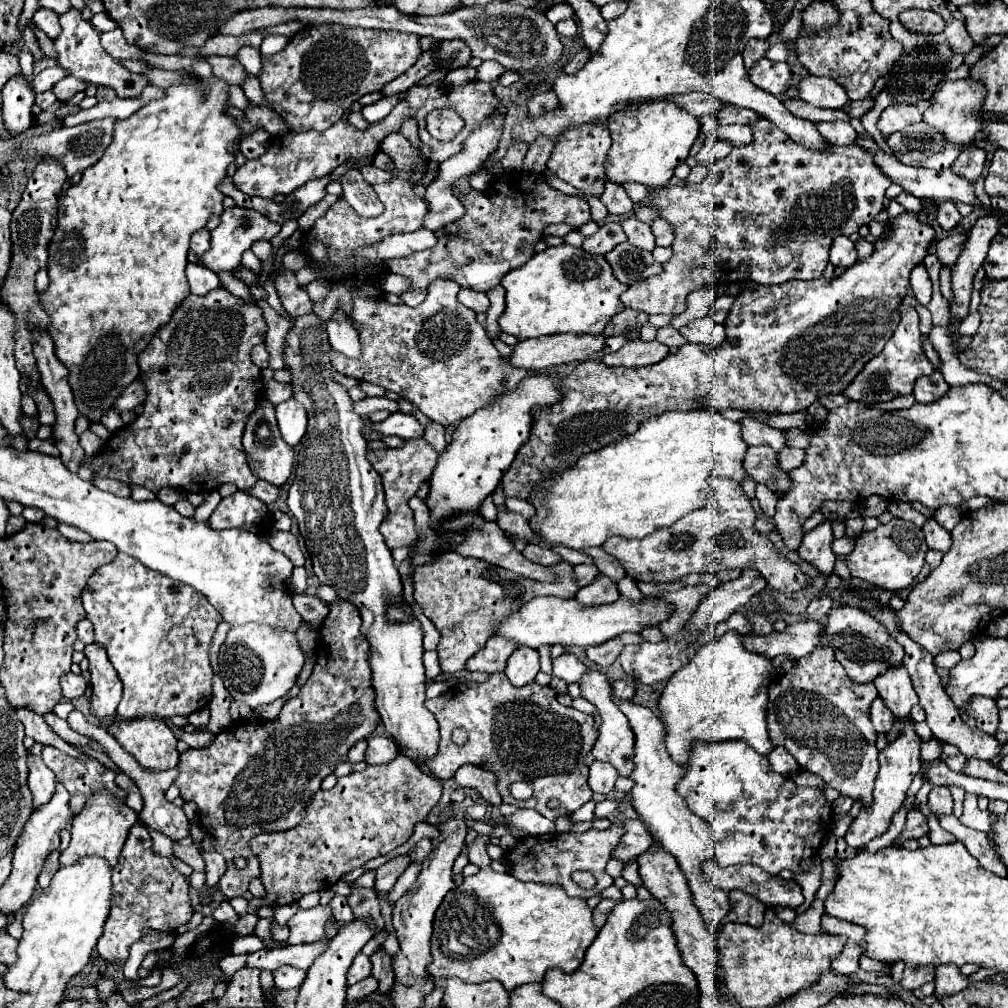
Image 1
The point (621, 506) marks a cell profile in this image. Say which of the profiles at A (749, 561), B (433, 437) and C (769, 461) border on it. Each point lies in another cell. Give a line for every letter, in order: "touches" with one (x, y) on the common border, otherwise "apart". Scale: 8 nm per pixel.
A: touches (682, 515)
B: apart
C: touches (742, 459)

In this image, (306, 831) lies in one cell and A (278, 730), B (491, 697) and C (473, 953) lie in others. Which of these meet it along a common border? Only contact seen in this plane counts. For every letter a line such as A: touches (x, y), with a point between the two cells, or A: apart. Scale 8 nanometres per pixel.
A: touches (281, 830)
B: touches (436, 777)
C: apart

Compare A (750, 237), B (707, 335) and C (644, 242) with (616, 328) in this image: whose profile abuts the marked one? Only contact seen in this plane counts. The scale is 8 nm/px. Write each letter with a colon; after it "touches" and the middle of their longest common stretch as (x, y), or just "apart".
A: touches (637, 309)
B: apart
C: apart

